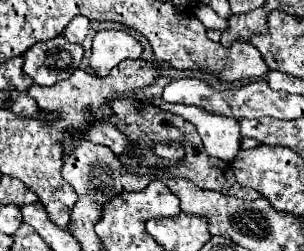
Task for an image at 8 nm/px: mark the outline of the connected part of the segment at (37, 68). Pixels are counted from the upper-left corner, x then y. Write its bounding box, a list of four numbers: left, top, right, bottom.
[24,35,84,85]

